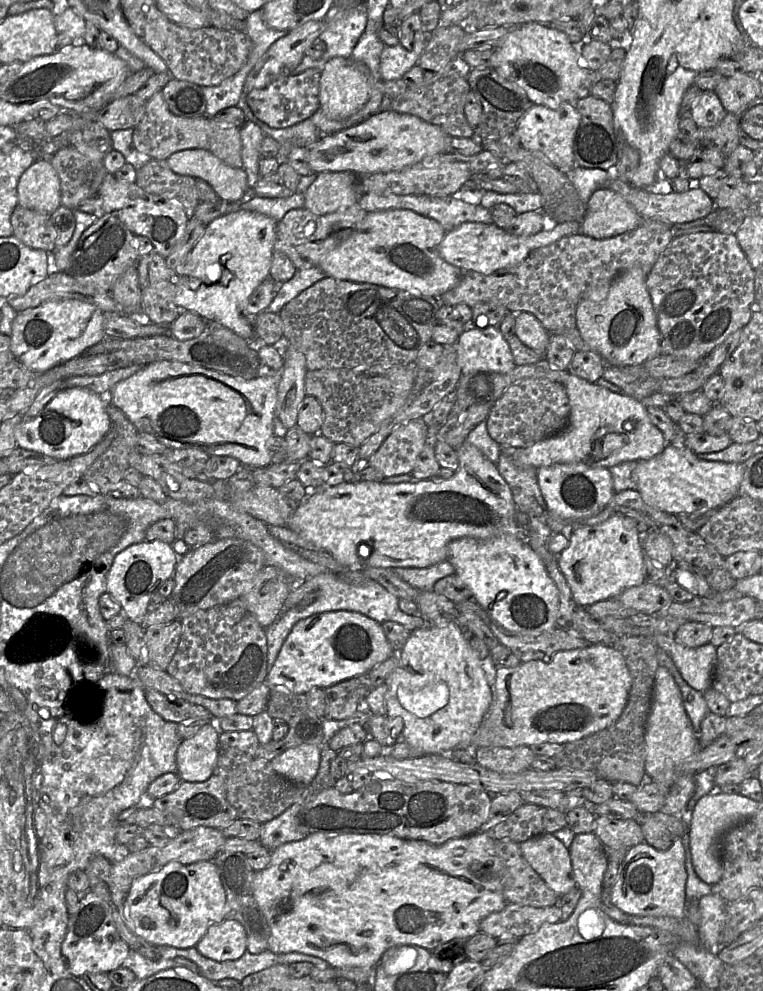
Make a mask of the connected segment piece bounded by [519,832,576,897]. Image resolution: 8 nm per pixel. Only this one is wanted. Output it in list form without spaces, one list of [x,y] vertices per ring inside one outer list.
[[[544,832],[519,843],[526,861],[559,897],[576,886],[569,849],[552,833]]]

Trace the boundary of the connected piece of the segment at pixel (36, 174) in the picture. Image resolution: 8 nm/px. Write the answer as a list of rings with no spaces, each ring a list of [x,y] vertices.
[[[41,157],[22,174],[18,205],[50,216],[61,205],[60,180],[50,159]]]

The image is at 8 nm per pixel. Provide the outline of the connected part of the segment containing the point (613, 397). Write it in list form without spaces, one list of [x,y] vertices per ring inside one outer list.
[[[570,373],[564,388],[570,404],[566,428],[530,447],[512,450],[511,459],[516,465],[540,468],[584,463],[593,468],[610,468],[627,461],[652,459],[665,449],[667,442],[663,433],[652,423],[640,400],[612,392]]]

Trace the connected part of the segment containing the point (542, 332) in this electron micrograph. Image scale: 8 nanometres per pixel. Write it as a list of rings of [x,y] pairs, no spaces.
[[[518,312],[515,315],[515,335],[529,348],[545,357],[550,332],[531,313]]]

